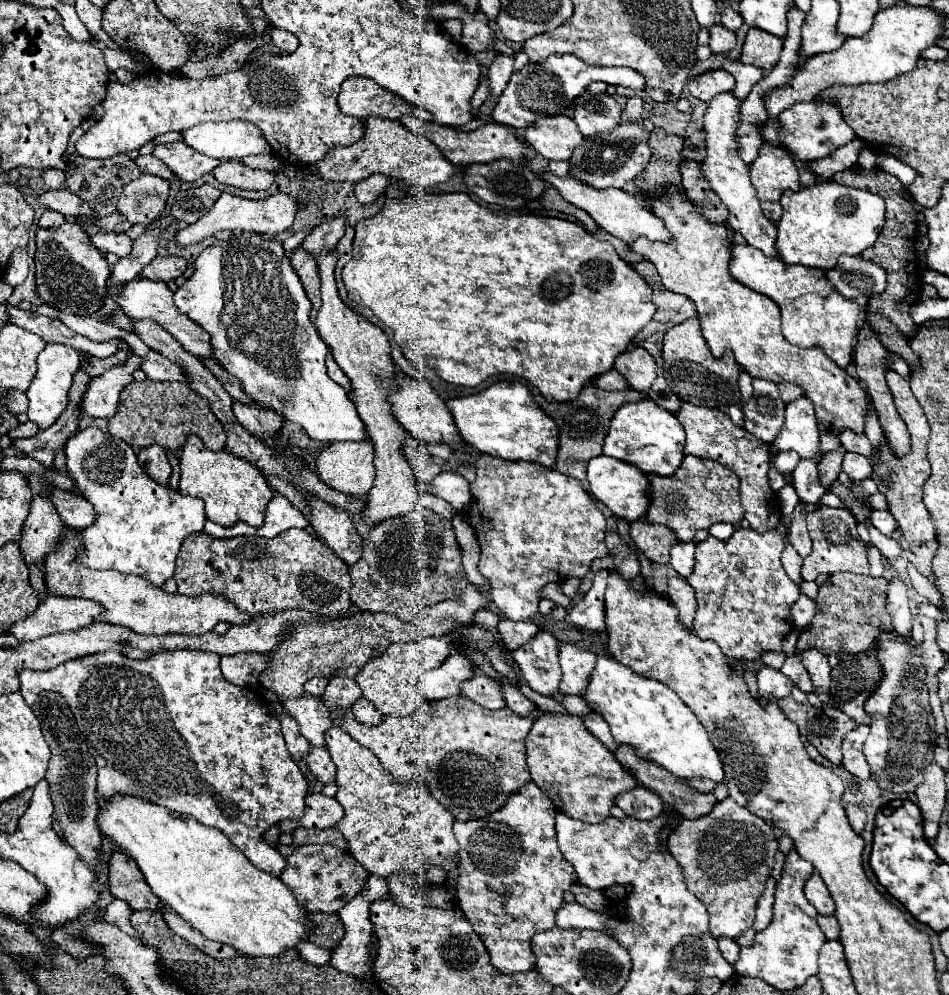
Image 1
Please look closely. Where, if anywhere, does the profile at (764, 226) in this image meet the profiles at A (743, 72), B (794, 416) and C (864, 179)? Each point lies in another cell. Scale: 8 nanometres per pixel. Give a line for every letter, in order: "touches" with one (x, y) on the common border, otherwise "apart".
A: touches (736, 96)
B: apart
C: apart

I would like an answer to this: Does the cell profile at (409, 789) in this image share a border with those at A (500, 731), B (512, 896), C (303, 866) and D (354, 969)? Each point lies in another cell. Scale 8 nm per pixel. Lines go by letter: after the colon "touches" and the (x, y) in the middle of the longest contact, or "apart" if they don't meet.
A: touches (391, 775)
B: touches (455, 838)
C: touches (358, 861)
D: touches (378, 874)

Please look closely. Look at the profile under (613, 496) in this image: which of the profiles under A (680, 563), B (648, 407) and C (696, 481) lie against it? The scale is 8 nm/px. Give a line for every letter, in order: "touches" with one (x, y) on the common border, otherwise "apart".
A: apart
B: touches (626, 462)
C: touches (650, 495)

